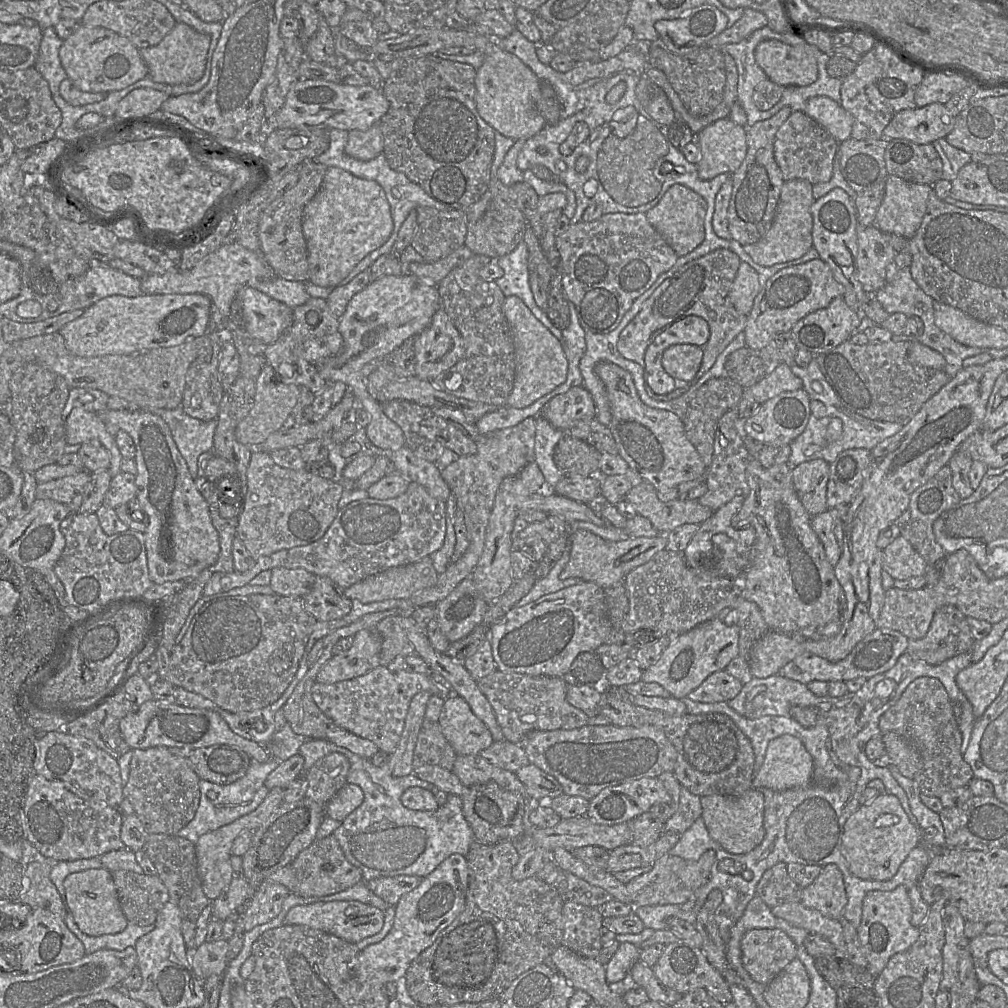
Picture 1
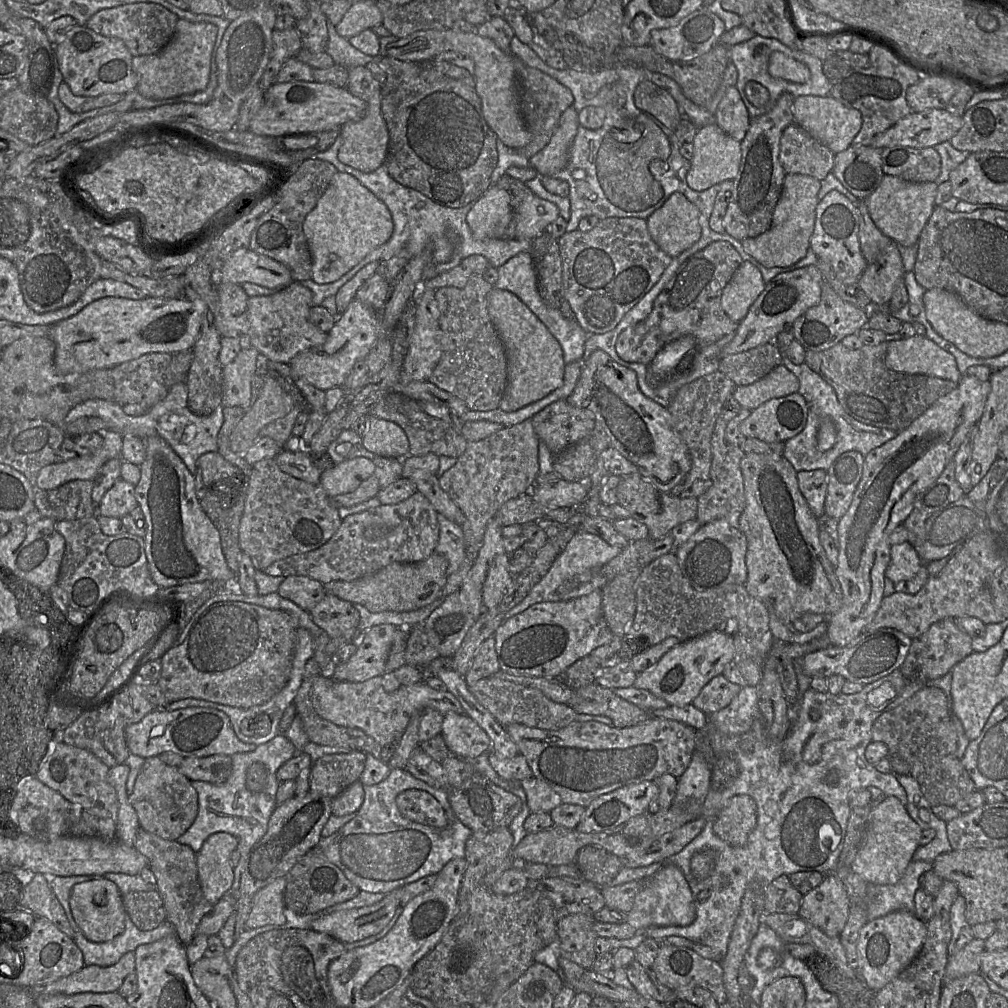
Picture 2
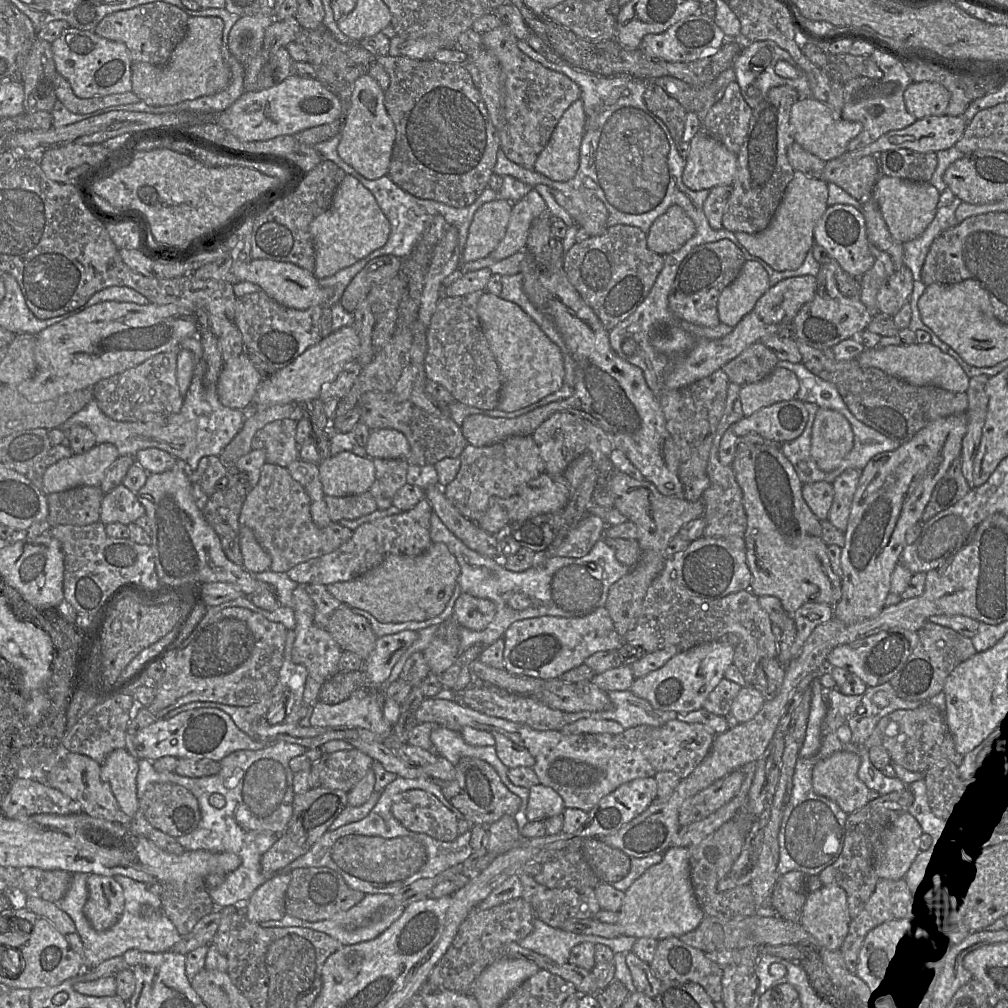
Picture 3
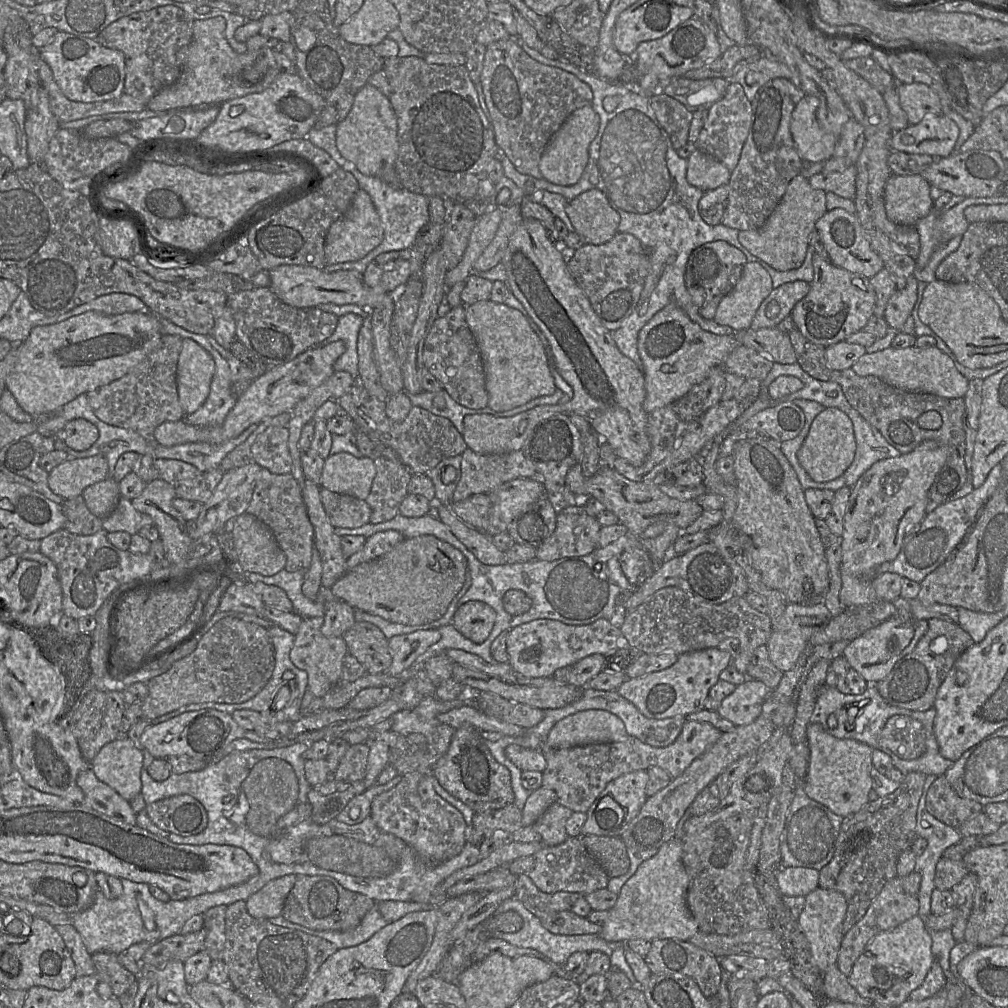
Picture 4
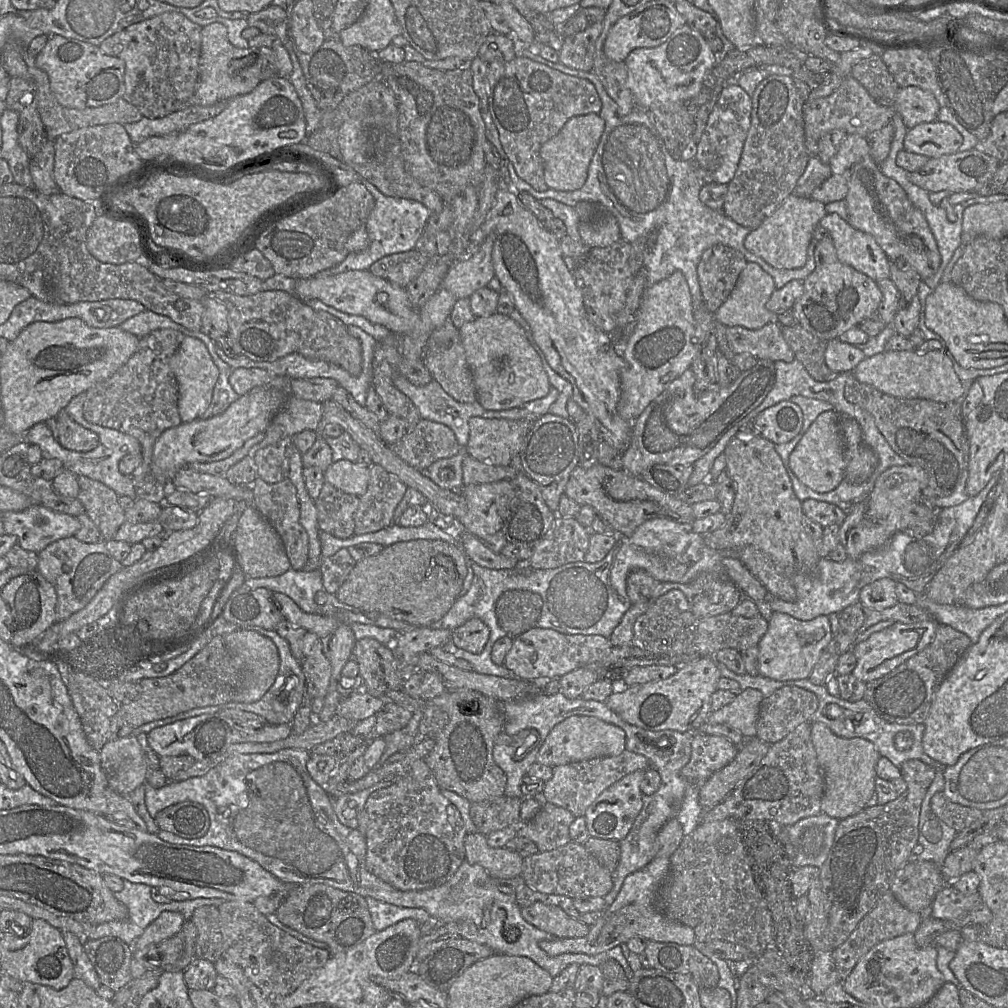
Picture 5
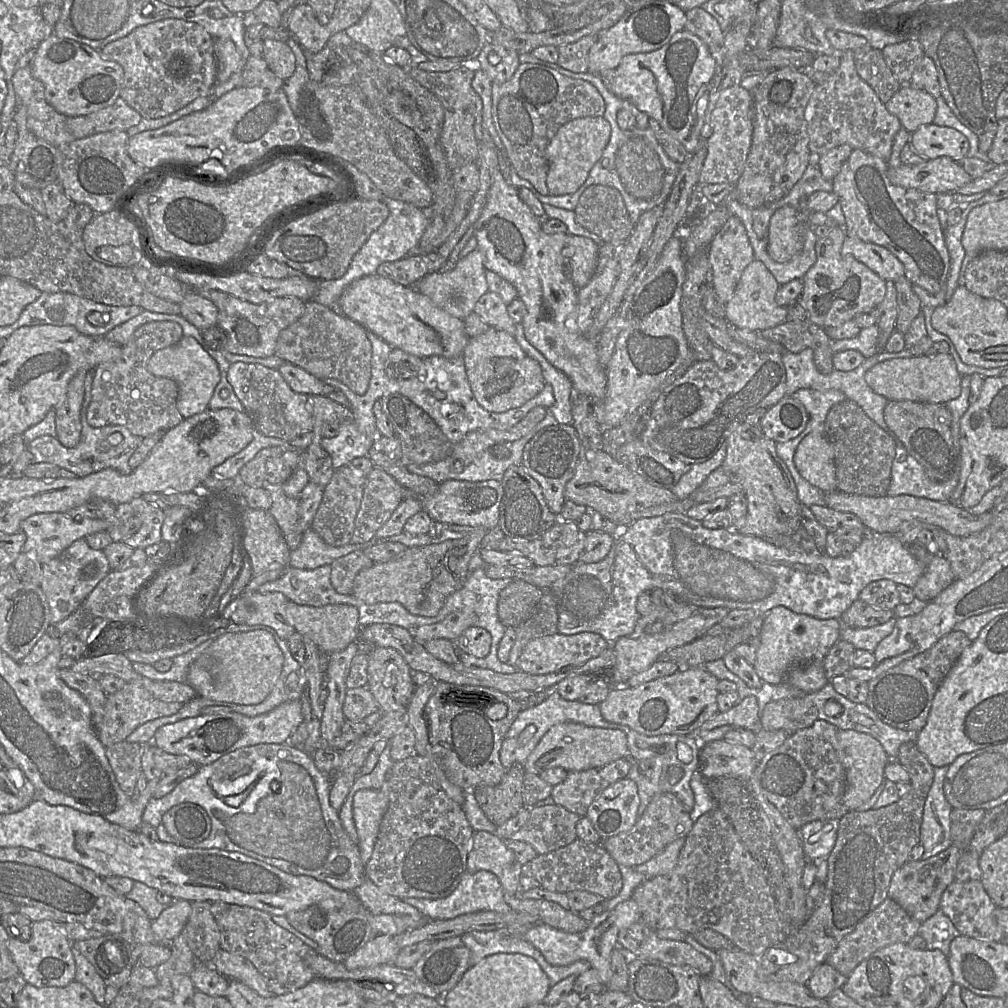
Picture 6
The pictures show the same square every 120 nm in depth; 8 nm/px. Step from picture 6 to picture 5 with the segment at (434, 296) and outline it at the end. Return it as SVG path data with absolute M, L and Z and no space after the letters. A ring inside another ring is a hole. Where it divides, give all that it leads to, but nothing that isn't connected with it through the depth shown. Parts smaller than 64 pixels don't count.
M485 237L475 253L460 258L453 264L441 286L450 291L457 299L470 298L476 290L488 286L495 277L492 249L492 238Z

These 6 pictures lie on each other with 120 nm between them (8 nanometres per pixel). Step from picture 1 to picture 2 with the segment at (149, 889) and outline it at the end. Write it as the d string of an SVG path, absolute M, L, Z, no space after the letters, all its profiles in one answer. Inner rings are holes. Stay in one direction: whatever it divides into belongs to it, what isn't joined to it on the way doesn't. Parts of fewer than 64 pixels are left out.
M157 889L122 894L127 915L140 930L152 930L166 920L163 900Z

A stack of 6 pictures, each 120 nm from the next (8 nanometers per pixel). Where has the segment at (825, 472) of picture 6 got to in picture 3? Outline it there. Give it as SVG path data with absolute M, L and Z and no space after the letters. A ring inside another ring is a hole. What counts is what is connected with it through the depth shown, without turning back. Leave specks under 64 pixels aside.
M819 408L811 430L811 457L824 472L835 470L853 447L854 434L839 412Z

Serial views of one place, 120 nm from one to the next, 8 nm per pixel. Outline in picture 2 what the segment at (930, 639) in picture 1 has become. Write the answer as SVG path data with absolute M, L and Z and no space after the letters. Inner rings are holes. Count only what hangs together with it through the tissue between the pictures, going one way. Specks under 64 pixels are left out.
M945 618L932 624L918 638L913 638L909 652L899 667L903 676L911 682L923 682L937 679L973 652L973 637L965 632L954 618Z

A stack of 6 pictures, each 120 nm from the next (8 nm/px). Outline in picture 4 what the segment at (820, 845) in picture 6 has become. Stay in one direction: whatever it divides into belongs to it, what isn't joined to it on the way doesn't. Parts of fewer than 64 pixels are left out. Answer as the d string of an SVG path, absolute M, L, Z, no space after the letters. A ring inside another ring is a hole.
M797 787L781 835L781 868L804 867L820 871L834 856L843 819L825 805L809 798L804 787Z

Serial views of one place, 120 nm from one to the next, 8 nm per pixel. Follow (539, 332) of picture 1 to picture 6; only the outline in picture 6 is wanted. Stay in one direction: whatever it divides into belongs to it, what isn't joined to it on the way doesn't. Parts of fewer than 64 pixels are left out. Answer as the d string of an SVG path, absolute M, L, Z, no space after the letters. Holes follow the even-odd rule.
M494 327L470 337L462 357L471 390L487 411L500 413L520 407L540 393L546 383L540 364L522 350L515 337Z

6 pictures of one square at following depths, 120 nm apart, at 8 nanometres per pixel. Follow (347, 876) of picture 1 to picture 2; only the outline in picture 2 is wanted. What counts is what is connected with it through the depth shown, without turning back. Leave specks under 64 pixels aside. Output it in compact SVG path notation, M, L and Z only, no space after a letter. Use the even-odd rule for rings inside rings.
M317 846L309 850L294 864L287 873L286 879L285 905L297 914L313 914L320 912L332 905L352 899L360 892L360 889L345 876L340 868L324 857Z

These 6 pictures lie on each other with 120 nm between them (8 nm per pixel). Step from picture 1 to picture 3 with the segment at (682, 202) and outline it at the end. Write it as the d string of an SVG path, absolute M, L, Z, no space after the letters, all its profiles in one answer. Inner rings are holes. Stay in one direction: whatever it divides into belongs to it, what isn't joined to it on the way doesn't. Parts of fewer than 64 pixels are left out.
M678 205L670 206L647 232L648 248L662 256L680 249L696 232L692 219Z

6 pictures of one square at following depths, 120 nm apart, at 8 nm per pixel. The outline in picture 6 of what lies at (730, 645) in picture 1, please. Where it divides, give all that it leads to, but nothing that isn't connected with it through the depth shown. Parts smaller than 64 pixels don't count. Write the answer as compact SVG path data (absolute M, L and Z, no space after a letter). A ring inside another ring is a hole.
M703 666L680 667L680 670L672 675L660 677L635 687L625 684L611 688L607 698L599 704L599 708L605 720L628 726L643 735L688 735L720 712L717 704L718 683L719 679Z

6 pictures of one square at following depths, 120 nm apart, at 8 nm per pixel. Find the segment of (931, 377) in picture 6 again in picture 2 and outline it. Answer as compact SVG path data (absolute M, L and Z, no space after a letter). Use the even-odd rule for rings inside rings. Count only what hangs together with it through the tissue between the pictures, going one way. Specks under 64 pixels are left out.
M926 336L888 342L885 364L900 373L935 376L955 383L962 378L955 357Z

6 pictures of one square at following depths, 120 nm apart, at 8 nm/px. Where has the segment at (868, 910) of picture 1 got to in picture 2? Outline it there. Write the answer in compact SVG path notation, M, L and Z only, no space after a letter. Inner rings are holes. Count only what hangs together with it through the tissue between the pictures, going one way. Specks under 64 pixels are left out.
M898 910L868 921L860 930L858 952L860 968L856 971L874 991L897 977L921 951L927 936L927 923L915 913Z

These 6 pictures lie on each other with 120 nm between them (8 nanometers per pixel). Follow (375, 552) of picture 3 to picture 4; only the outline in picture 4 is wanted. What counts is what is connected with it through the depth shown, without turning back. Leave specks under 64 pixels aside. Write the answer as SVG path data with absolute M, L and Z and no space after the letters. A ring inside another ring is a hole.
M395 530L377 532L367 537L363 547L346 559L347 571L382 556L404 540L404 536Z

